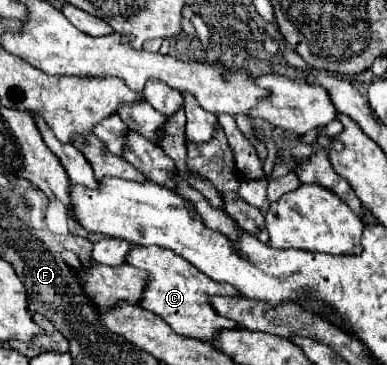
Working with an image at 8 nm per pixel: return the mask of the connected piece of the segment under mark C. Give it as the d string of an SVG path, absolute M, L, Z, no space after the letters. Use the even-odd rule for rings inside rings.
M134 246L130 250L128 264L148 272L150 276L140 306L160 316L170 328L174 328L176 334L210 342L210 336L214 336L214 332L222 332L222 328L240 328L238 324L234 324L234 320L220 316L210 304L212 296L228 296L228 298L240 296L232 284L220 284L210 280L188 260L182 260L182 256L176 256L174 252L168 252L166 248L160 246Z

